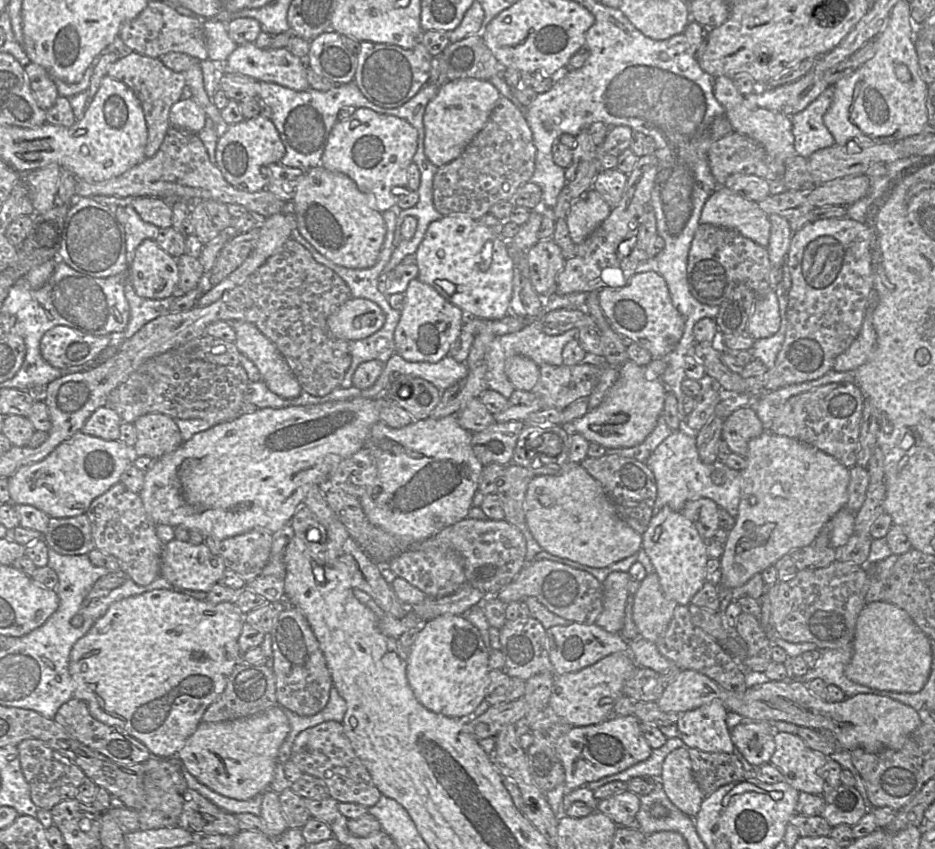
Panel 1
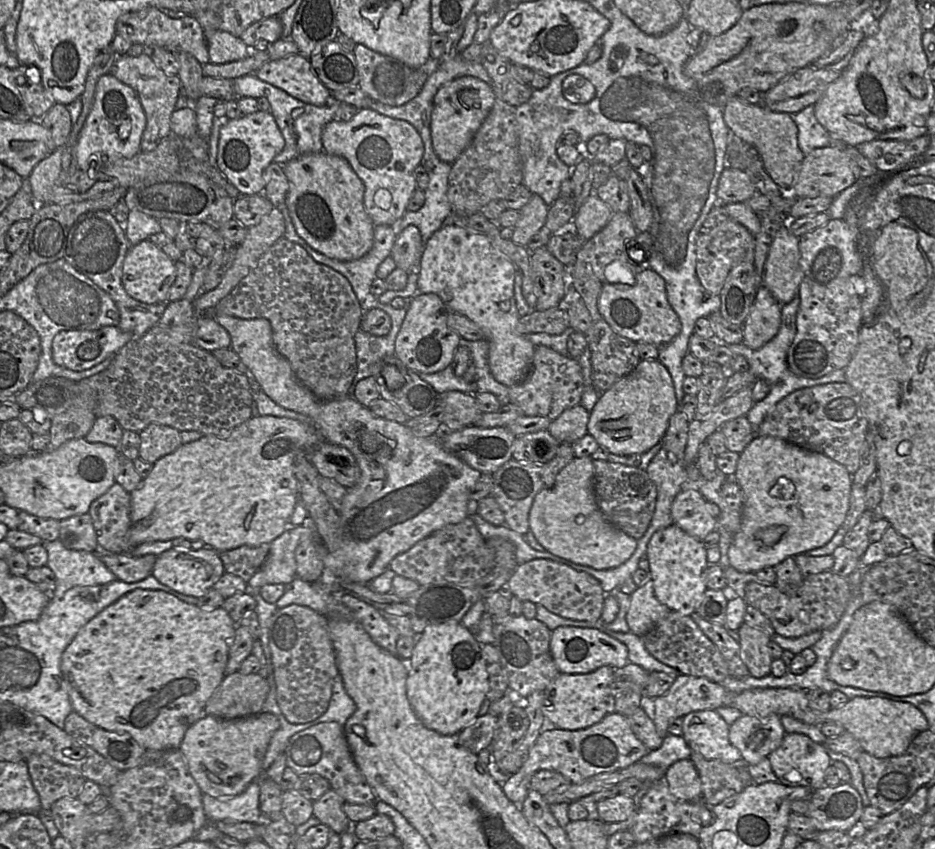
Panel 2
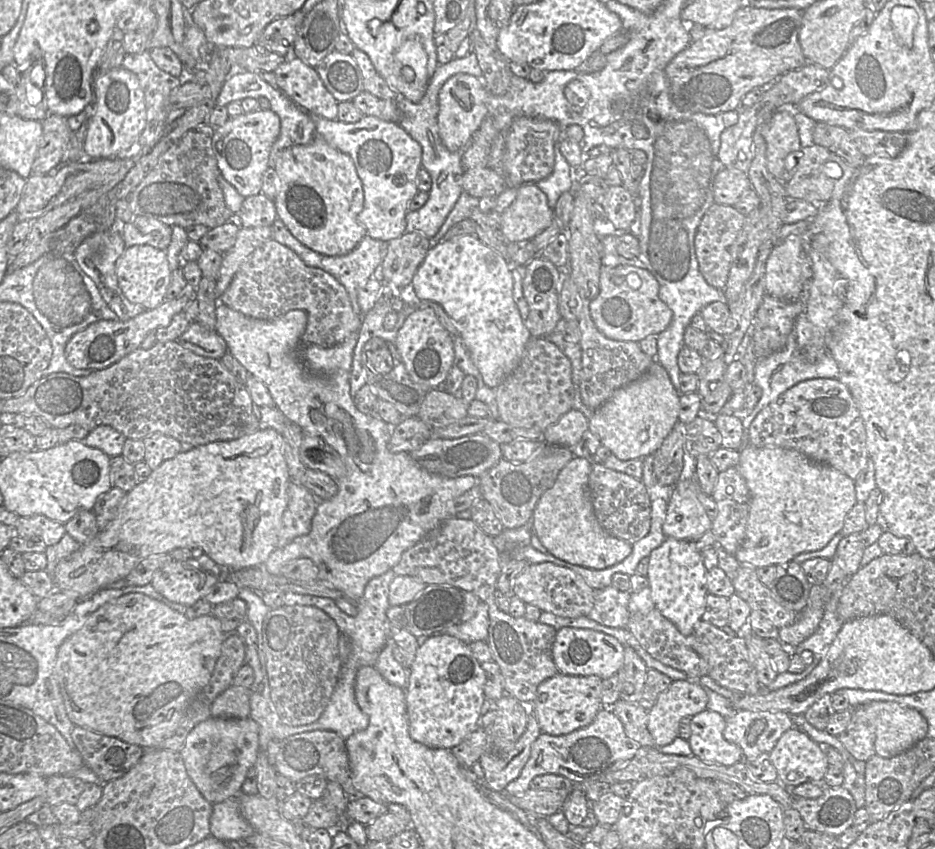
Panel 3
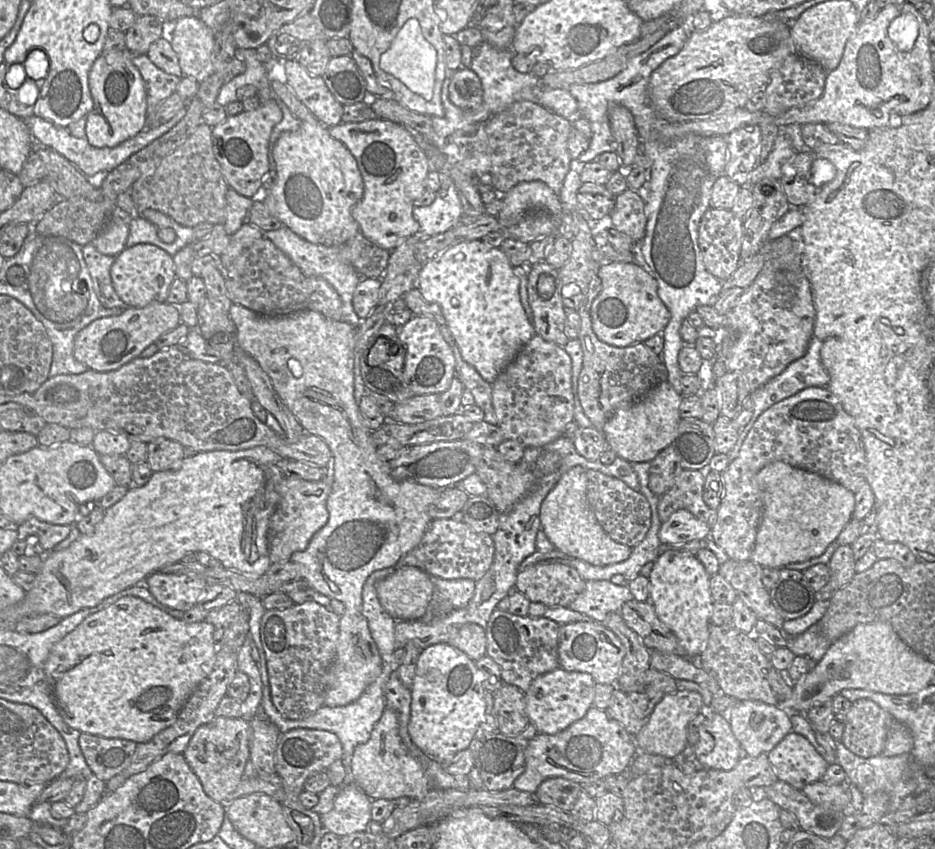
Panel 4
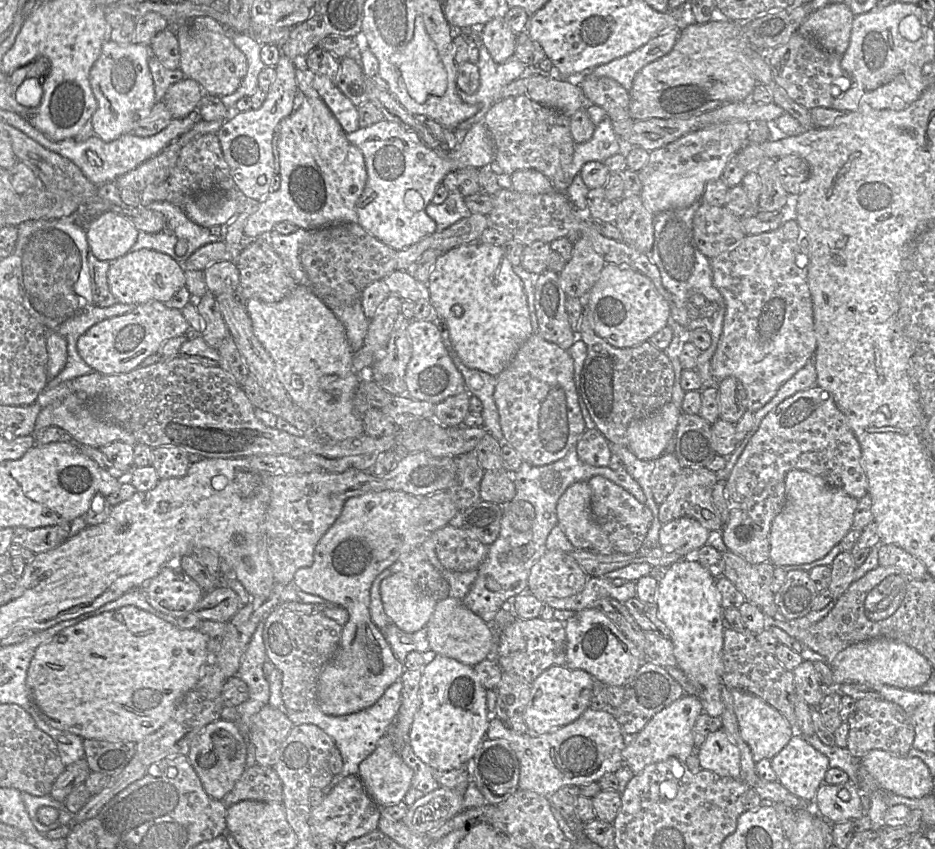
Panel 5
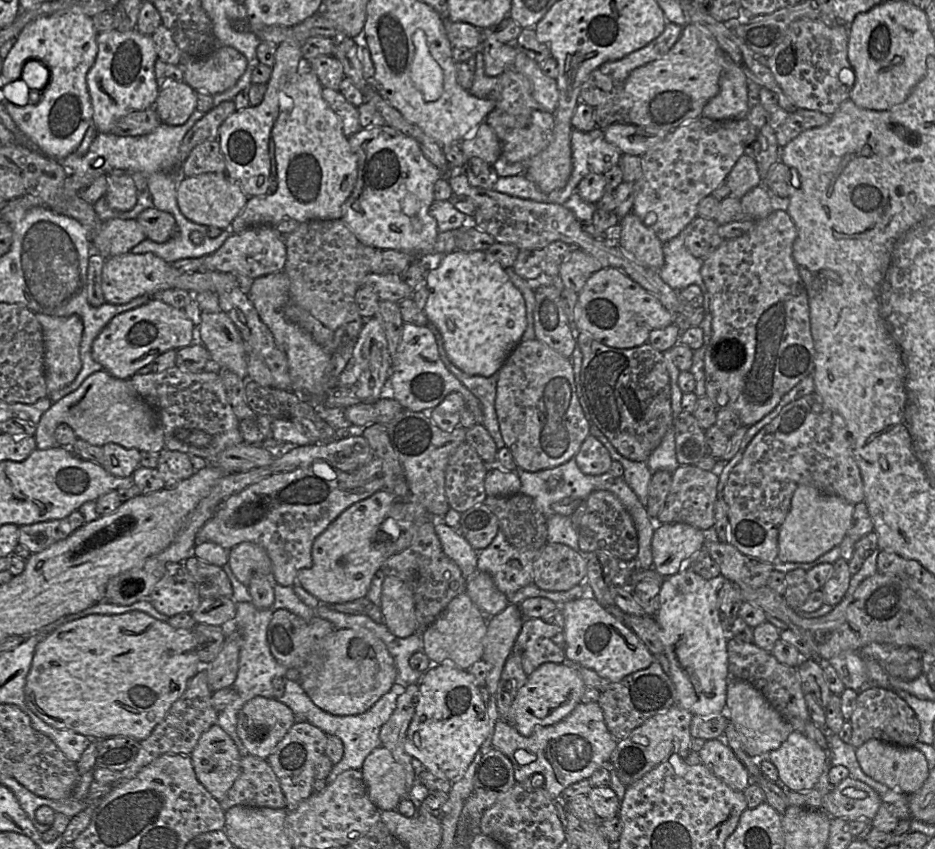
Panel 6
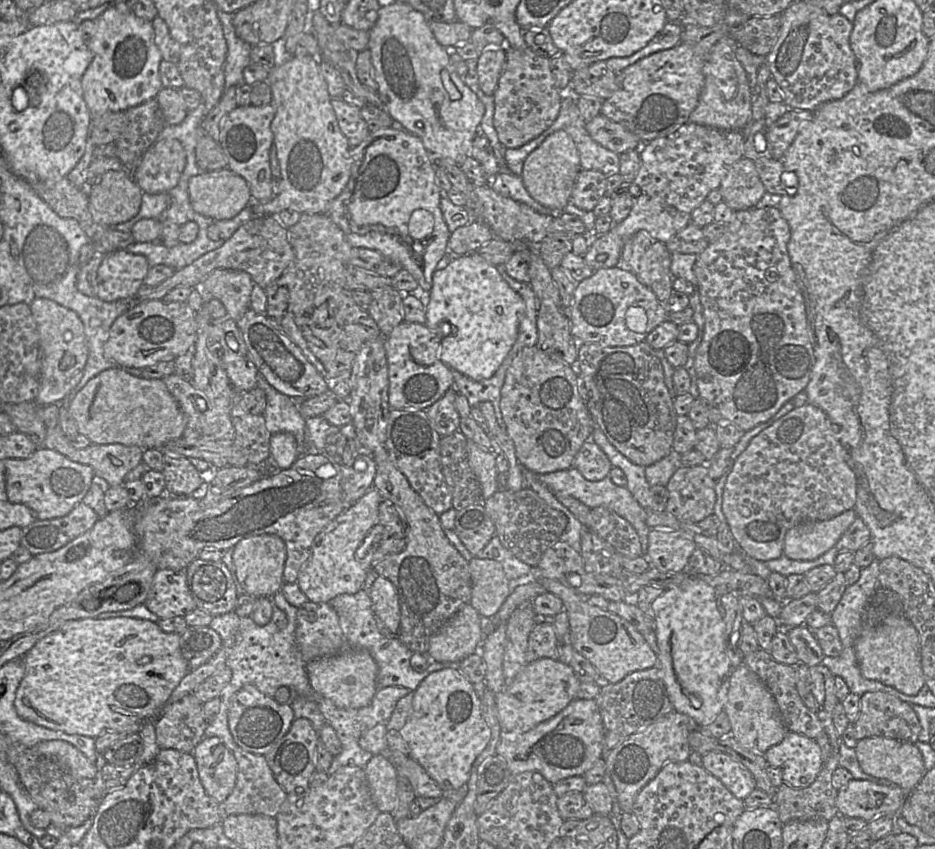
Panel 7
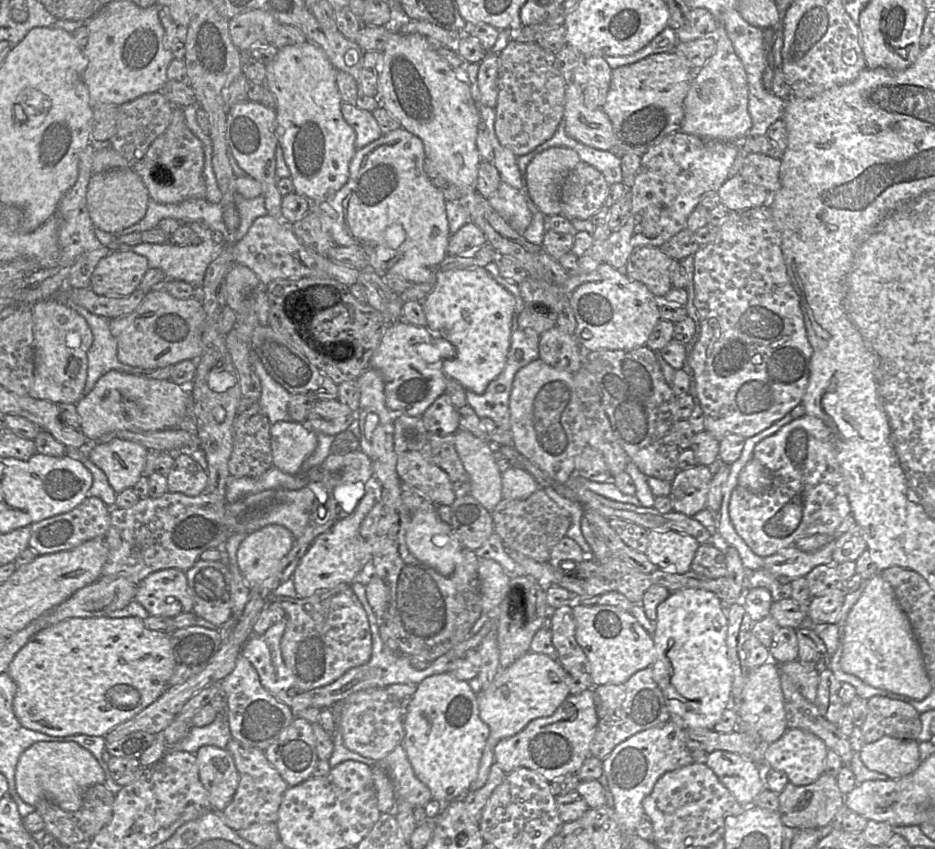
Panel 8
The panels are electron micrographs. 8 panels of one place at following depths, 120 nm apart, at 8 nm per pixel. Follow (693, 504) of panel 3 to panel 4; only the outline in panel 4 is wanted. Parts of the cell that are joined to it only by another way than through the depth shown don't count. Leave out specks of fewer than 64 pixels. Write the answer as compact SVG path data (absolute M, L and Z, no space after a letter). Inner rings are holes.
M680 509L662 523L659 539L662 544L685 544L695 540L706 540L711 528L687 510Z

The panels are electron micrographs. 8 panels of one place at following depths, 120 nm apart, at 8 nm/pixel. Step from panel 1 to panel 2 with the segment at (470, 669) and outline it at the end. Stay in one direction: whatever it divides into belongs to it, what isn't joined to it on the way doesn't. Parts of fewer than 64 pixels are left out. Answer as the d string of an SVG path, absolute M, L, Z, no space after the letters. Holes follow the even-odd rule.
M461 622L427 626L417 635L409 660L407 698L416 717L426 728L445 736L455 735L479 717L489 691L487 663L480 643Z

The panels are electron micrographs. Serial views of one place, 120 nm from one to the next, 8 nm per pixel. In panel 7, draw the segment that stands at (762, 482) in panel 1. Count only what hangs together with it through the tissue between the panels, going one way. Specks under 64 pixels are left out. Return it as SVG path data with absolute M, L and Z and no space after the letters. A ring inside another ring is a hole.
M849 509L829 520L805 522L791 528L785 536L783 554L792 560L812 561L835 546L843 533L857 518L854 509Z

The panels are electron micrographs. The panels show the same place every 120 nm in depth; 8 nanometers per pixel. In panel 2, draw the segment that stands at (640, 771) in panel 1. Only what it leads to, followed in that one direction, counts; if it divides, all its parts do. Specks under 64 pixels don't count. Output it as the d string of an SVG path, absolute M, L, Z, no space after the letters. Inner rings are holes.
M668 734L658 749L651 750L640 760L641 763L654 765L667 770L678 760L690 759L692 750L682 736Z

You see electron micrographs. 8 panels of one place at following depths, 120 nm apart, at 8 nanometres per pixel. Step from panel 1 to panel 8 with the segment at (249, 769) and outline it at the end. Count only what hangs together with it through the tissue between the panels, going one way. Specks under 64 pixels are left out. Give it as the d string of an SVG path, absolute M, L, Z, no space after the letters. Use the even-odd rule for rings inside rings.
M214 745L201 746L195 755L211 810L220 813L230 803L238 786L239 774L234 758L226 748Z

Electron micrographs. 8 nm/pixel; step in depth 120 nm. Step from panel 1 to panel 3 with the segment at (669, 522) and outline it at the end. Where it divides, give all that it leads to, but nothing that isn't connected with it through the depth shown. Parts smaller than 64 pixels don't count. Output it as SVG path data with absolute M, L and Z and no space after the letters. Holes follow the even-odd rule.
M667 537L663 544L654 549L649 555L648 581L651 591L651 598L656 609L670 620L684 636L694 634L695 625L702 620L702 615L706 610L707 590L707 570L704 566L701 551L699 551L694 541L678 540Z

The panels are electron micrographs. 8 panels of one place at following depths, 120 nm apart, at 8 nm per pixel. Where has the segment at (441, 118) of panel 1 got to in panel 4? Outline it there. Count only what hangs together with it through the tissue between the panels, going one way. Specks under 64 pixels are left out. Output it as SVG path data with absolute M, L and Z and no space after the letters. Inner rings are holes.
M469 67L452 72L449 99L463 110L475 109L482 104L483 87L478 75Z

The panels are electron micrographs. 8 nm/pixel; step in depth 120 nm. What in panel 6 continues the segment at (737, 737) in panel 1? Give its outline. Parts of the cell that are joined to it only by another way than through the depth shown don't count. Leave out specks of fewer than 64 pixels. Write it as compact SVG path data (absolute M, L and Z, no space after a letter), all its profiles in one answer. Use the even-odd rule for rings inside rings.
M729 678L726 693L726 714L728 720L737 730L745 752L752 759L767 758L767 755L778 749L793 731L763 694L749 682L741 679Z

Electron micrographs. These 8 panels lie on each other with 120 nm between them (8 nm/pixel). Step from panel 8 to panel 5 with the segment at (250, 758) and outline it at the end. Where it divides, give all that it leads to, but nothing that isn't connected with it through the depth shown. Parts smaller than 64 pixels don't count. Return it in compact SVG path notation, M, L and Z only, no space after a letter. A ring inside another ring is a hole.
M247 767L234 788L221 800L228 808L242 800L282 803L282 783L272 767Z

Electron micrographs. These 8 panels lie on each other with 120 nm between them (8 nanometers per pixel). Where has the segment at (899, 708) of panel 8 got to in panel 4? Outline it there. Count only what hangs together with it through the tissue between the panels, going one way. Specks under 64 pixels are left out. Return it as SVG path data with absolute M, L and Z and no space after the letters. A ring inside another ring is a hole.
M869 699L852 703L845 714L843 745L855 755L871 758L882 755L892 715Z

